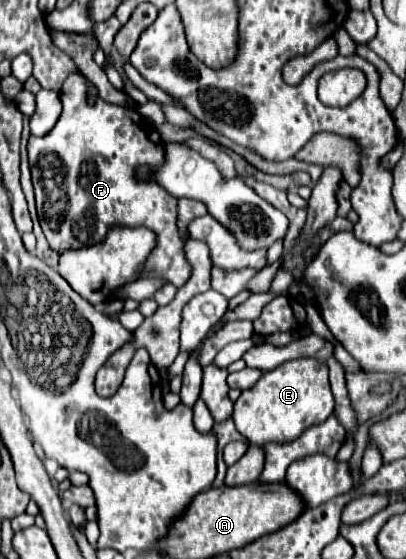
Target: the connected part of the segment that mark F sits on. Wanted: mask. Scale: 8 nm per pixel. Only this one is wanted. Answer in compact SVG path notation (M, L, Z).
M78 72L66 78L60 90L60 98L64 98L64 112L56 126L46 136L30 136L28 140L28 158L36 192L38 218L50 248L56 252L66 252L70 248L98 244L104 240L110 226L146 226L156 234L158 244L156 250L152 250L152 258L148 258L148 274L144 276L160 276L176 288L184 286L192 274L192 266L184 256L184 236L176 226L178 200L166 194L166 190L158 188L154 182L138 182L134 176L136 166L160 164L164 160L164 142L158 130L152 124L144 124L144 116L130 108L108 104L102 98L96 98L96 102L90 104L86 78Z

